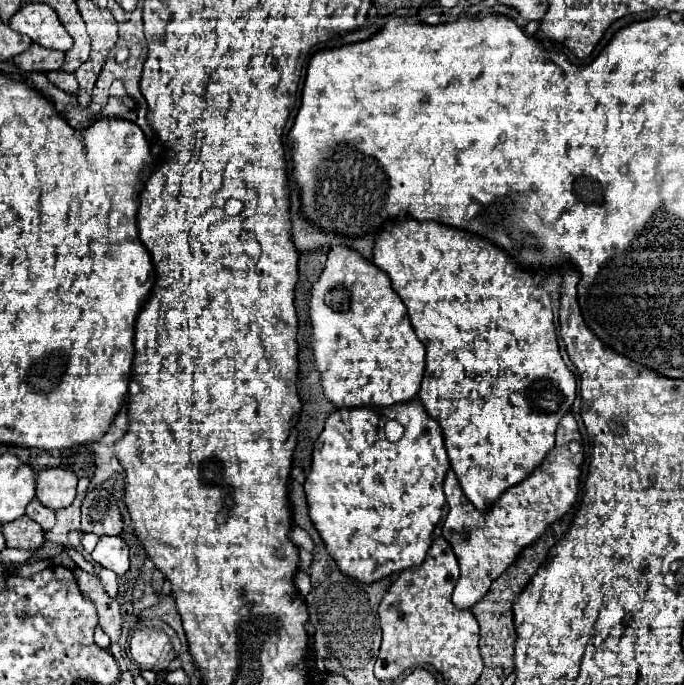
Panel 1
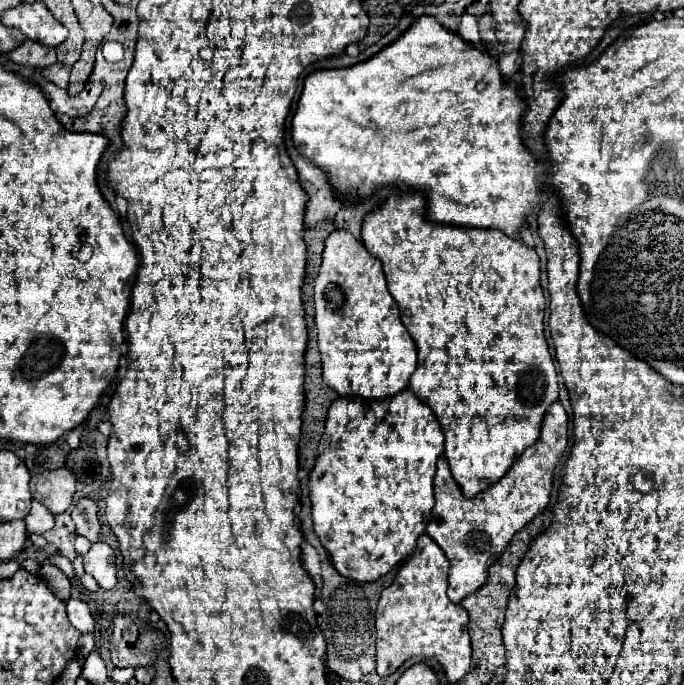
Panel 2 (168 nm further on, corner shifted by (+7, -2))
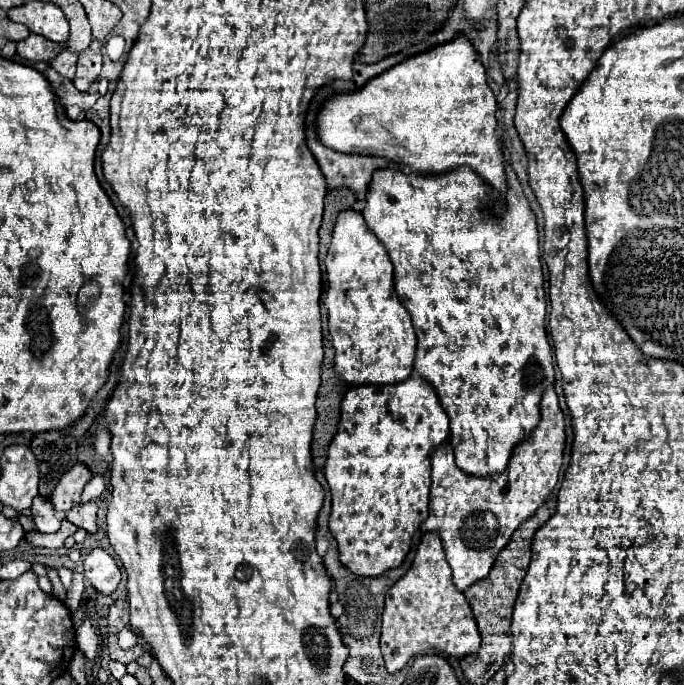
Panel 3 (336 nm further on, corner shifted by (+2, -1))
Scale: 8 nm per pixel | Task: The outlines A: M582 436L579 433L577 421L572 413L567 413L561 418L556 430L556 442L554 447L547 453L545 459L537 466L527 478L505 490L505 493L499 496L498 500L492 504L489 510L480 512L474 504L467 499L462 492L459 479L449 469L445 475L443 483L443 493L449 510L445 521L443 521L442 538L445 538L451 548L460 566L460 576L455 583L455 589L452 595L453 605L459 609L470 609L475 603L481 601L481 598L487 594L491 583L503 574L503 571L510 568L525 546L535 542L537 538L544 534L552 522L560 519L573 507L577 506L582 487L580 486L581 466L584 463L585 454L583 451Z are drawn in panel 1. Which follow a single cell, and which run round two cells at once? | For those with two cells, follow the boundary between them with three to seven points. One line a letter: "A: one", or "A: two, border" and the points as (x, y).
A: one

